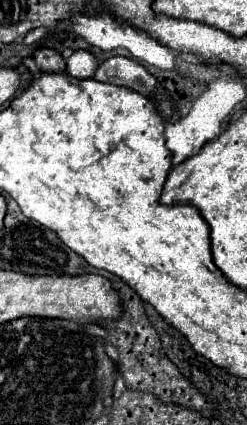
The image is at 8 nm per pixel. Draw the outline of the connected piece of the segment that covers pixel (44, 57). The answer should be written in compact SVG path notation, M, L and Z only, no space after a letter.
M50 48L38 50L34 54L34 62L38 64L38 68L42 72L58 72L58 74L64 74L66 72L66 60L58 52L54 52Z

